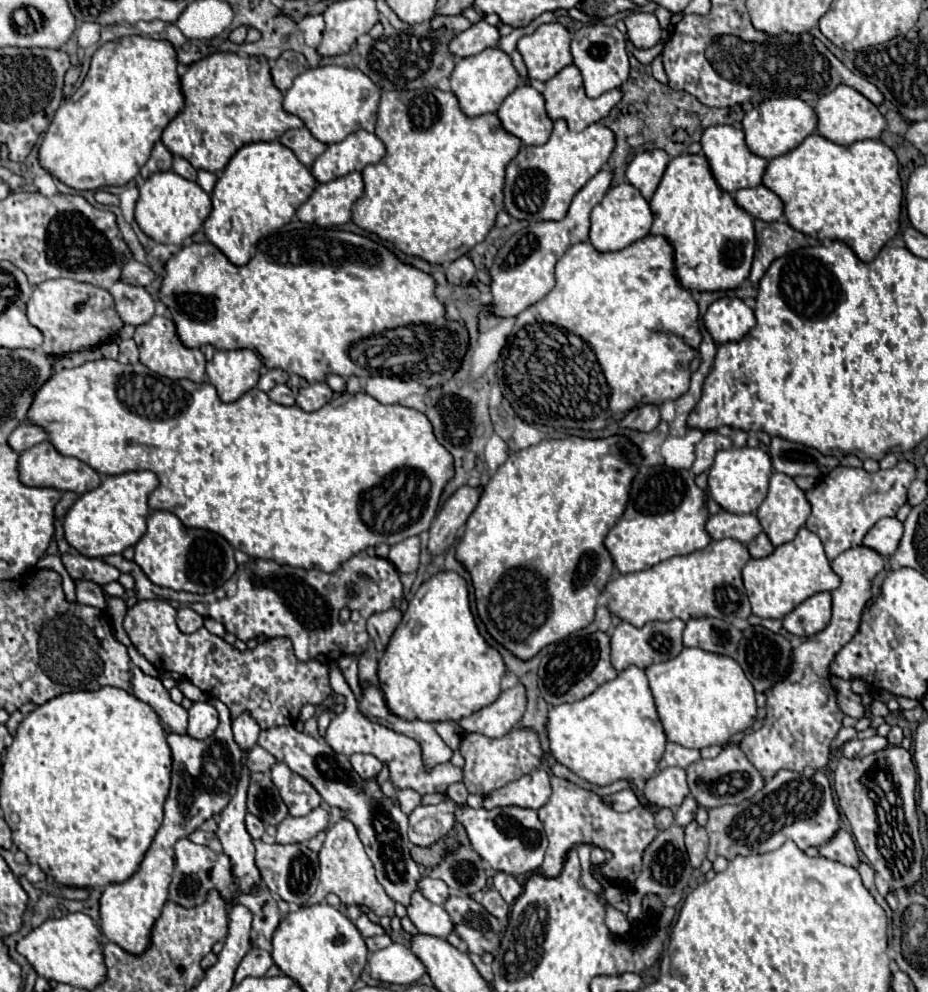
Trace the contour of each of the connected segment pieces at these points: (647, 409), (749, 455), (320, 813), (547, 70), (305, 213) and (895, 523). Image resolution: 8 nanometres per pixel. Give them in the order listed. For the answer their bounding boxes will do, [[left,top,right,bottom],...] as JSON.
[[623,403,661,431],[709,447,773,513],[277,807,329,843],[517,23,573,81],[297,171,363,227],[863,517,903,557]]

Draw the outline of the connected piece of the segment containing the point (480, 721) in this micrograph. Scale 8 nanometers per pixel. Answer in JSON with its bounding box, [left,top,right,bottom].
[459,683,525,737]

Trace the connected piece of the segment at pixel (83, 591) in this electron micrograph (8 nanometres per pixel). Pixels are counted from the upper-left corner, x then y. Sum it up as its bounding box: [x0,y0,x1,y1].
[75,581,107,611]

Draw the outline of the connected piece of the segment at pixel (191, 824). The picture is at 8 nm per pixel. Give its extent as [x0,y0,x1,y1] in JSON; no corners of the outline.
[101,713,243,951]

